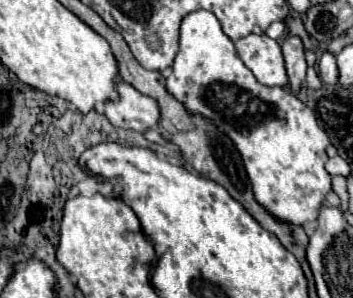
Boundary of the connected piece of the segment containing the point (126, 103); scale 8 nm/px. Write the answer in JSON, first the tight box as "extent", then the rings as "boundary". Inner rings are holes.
{"extent":[104,76,160,132],"boundary":[[[116,76],[118,100],[108,100],[104,104],[104,116],[116,128],[130,128],[136,132],[146,132],[158,126],[160,108],[154,98],[140,94],[136,88],[126,84]]]}

